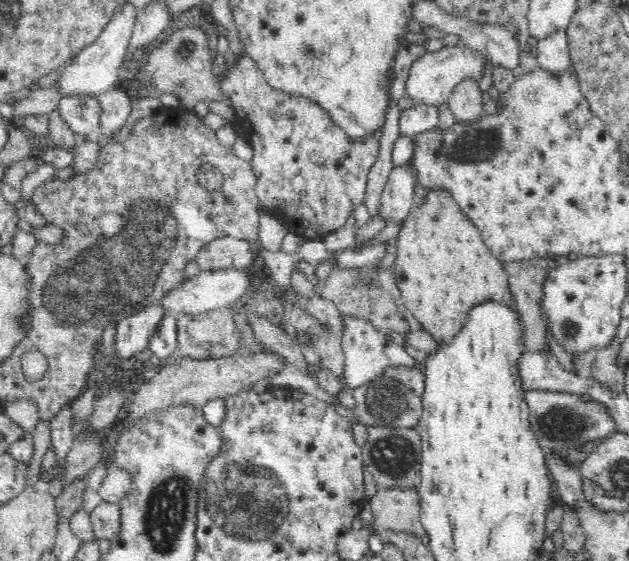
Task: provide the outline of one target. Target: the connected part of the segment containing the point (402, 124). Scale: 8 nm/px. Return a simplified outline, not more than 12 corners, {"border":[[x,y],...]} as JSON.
{"border":[[416,104],[398,119],[400,136],[412,137],[439,125],[437,106]]}

